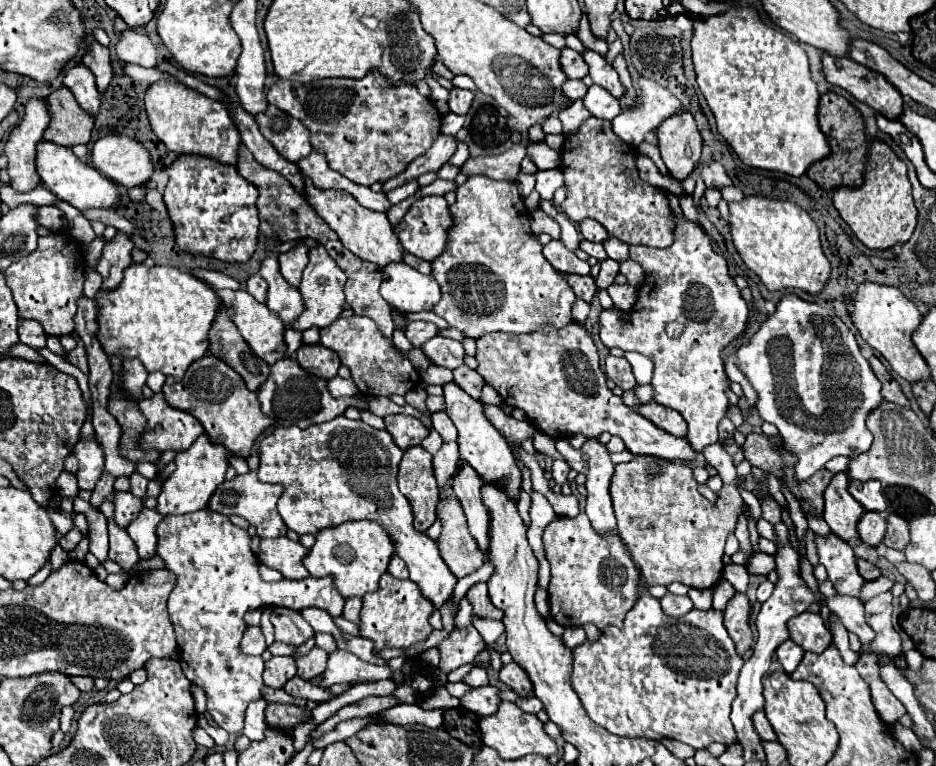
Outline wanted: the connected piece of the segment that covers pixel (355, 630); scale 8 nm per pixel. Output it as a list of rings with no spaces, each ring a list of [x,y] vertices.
[[[339,616],[339,618],[335,618],[335,624],[339,626],[339,630],[341,630],[341,632],[351,634],[351,636],[359,636],[359,626],[357,626],[355,622],[349,622],[347,618]]]

